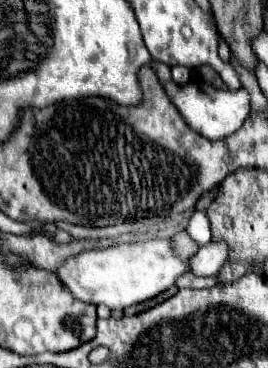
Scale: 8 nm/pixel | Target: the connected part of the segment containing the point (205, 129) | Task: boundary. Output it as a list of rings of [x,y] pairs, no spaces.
[[[152,64],[152,68],[156,70],[158,78],[164,82],[168,96],[172,98],[172,102],[178,106],[180,114],[186,118],[186,122],[202,136],[210,138],[210,140],[220,140],[226,138],[230,134],[234,134],[246,120],[246,116],[250,114],[250,94],[246,88],[240,88],[238,92],[228,92],[228,90],[218,90],[210,84],[204,82],[190,82],[190,86],[176,86],[170,78],[170,68],[164,64]]]

